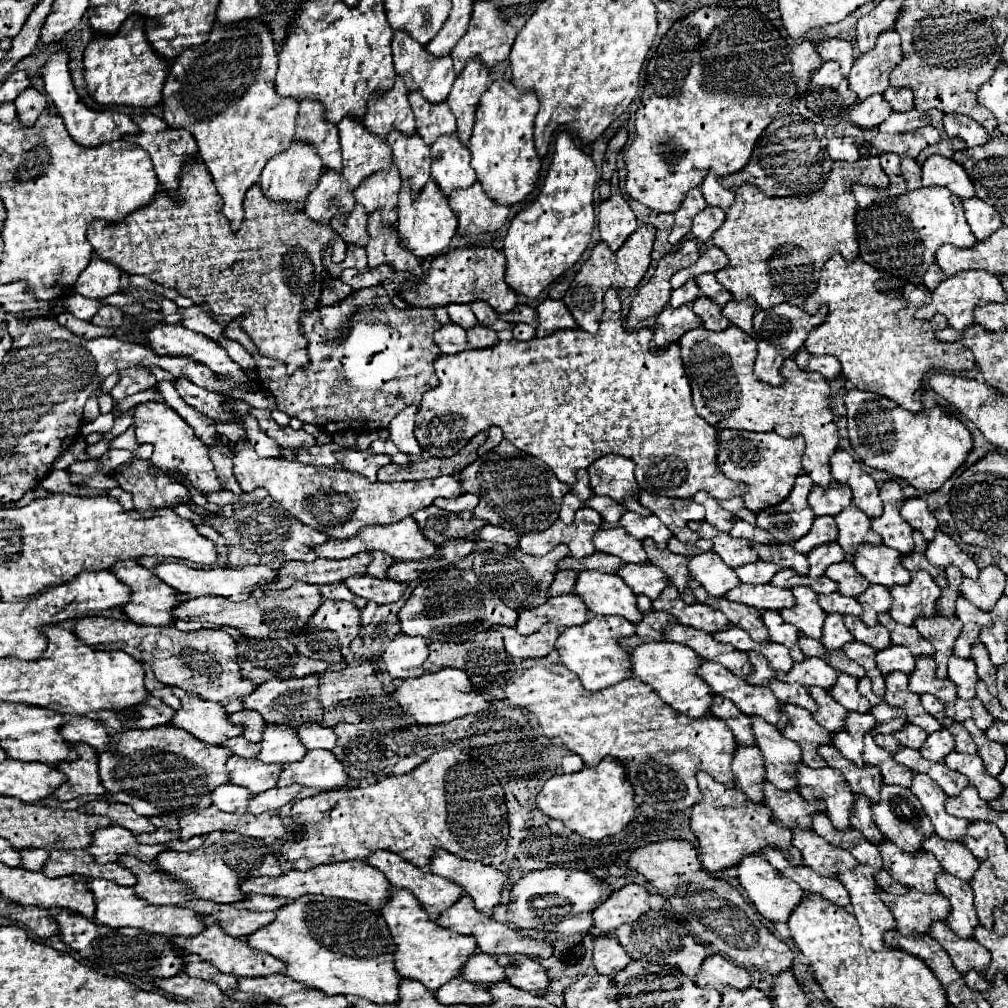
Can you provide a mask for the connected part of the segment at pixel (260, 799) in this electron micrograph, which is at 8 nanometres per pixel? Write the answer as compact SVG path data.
M288 785L288 787L274 787L264 793L258 793L254 799L250 799L248 811L250 813L264 813L264 811L276 811L286 803L292 803L296 795L300 793L302 785Z

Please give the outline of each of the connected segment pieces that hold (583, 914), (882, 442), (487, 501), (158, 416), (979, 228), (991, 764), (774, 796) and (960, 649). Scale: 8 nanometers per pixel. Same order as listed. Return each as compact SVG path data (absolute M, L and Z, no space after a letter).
M544 869L526 873L512 889L512 903L508 905L508 919L518 929L532 931L554 931L560 935L574 935L588 931L592 921L592 911L610 897L612 887L586 871L574 869Z
M852 389L846 393L846 411L848 437L860 461L872 469L888 471L924 493L938 491L964 465L974 447L972 433L944 407L932 409L930 417L928 411L910 413L878 393Z
M508 439L488 451L488 457L478 457L462 469L460 483L464 493L474 493L480 499L476 509L460 513L462 519L484 519L492 525L514 529L520 535L548 529L558 519L558 505L562 505L562 497L572 491L570 485L558 481L544 461L516 449Z
M142 403L134 409L130 409L134 413L134 421L136 421L135 436L136 441L142 443L152 443L154 445L154 453L152 453L152 467L162 473L168 475L172 481L190 481L192 487L196 487L198 491L206 493L214 493L214 491L222 491L222 485L216 477L214 465L210 461L208 455L208 447L194 435L192 427L168 405L164 403Z
M972 197L972 199L964 199L962 203L966 211L966 221L978 241L984 241L986 237L990 237L990 233L994 233L994 229L1000 229L1004 225L1000 213L982 199Z
M968 719L968 721L964 723L964 727L966 727L966 729L970 731L970 735L974 737L976 745L978 745L978 755L982 757L986 771L988 771L990 775L998 777L998 773L1002 771L1002 765L1006 765L1006 751L1004 751L1004 747L998 745L998 743L994 743L994 741L990 741L990 739L984 735L984 731L974 725L974 721Z
M764 783L764 795L766 795L766 805L776 811L774 819L786 825L788 829L810 829L810 815L816 813L816 809L822 803L808 803L802 799L800 793L796 791L782 791L770 783Z
M958 597L956 601L956 617L964 623L964 629L956 641L954 655L968 659L974 641L980 641L980 631L992 625L992 617L990 613L984 613L964 597Z

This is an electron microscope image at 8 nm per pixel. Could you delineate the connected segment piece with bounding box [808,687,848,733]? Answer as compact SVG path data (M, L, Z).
M810 687L808 691L814 697L814 701L818 703L818 711L814 713L816 721L832 733L838 733L838 729L844 729L844 725L846 725L844 719L846 719L848 711L842 705L838 705L838 701L834 701L828 691L818 689L818 687Z

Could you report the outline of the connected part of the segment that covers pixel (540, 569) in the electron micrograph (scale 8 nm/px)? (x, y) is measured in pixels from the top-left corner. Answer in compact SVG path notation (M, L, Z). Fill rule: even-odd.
M558 545L554 551L550 551L544 557L532 557L522 553L520 549L508 547L506 551L484 551L476 553L472 571L480 577L480 581L496 595L500 601L504 601L510 609L532 609L538 605L544 605L548 601L548 589L554 581L554 575L558 573L558 561L570 555L568 545Z

